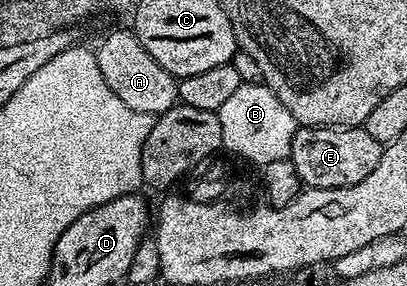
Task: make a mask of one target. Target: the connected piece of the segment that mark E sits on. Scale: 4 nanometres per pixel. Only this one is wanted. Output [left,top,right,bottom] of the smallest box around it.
[288,126,383,189]

